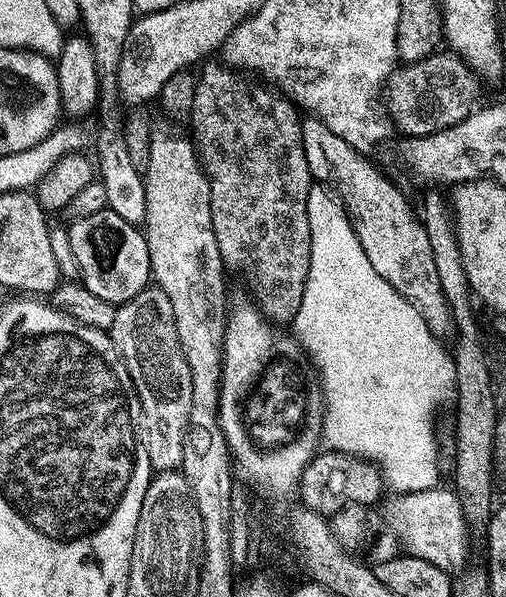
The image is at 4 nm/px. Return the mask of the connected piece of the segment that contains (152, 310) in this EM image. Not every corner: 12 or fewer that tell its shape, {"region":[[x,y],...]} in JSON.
{"region":[[168,294],[117,305],[110,340],[155,473],[181,469],[192,370]]}

